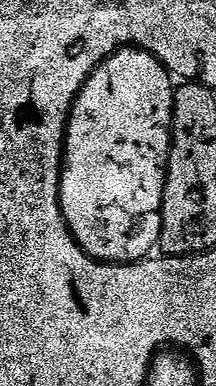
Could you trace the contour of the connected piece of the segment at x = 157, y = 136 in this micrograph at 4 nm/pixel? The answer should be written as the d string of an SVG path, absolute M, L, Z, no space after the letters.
M129 47L120 49L116 53L111 53L106 60L92 72L88 82L82 87L82 91L76 96L76 102L72 104L72 114L68 116L68 132L64 134L64 168L60 170L60 206L62 207L62 215L64 221L68 224L68 230L74 235L74 239L82 247L82 251L93 257L96 261L109 261L111 265L131 265L133 261L142 261L153 256L152 248L155 250L160 244L160 236L162 235L162 207L164 206L164 184L168 178L168 156L172 150L172 108L176 102L176 94L174 92L174 78L162 62L154 55L150 55L145 49Z

